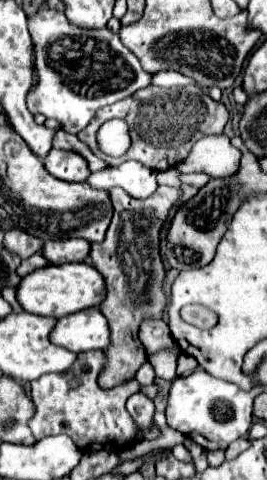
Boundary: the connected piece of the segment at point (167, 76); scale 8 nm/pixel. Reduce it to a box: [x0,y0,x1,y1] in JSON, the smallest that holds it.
[151,70,194,88]

